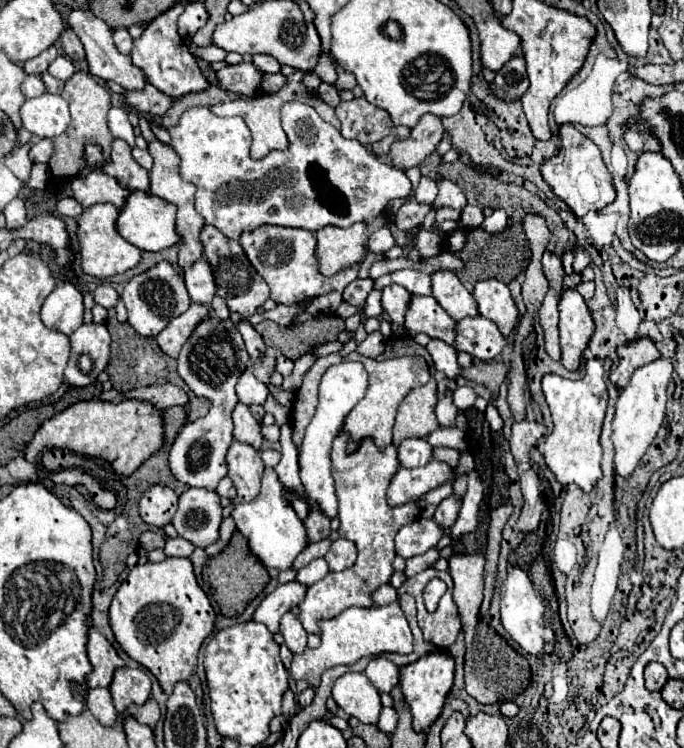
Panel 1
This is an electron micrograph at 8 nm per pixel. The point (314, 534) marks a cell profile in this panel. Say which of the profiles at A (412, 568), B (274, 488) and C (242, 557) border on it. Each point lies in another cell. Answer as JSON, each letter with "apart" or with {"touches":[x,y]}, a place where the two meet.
{"A":"apart","B":{"touches":[306,532]},"C":"apart"}

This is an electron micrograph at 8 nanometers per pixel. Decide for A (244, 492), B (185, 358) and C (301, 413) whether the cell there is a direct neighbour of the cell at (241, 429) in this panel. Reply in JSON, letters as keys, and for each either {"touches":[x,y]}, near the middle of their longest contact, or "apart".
{"A":{"touches":[246,443]},"B":{"touches":[232,420]},"C":"apart"}

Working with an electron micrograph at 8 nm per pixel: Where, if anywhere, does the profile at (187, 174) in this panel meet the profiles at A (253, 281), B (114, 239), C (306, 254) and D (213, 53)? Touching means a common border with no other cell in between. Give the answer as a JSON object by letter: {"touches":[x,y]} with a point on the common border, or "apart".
{"A":{"touches":[222,232]},"B":"apart","C":{"touches":[277,225]},"D":"apart"}

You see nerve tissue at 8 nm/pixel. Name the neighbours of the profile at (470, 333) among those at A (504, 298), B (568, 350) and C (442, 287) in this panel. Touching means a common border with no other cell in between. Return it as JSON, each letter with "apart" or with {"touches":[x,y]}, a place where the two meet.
{"A":{"touches":[494,323]},"B":"apart","C":{"touches":[467,316]}}

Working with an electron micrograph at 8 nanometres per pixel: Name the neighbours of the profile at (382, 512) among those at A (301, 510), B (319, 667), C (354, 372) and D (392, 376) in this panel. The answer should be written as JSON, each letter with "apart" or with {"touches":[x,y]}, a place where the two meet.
{"A":"apart","B":{"touches":[340,613]},"C":{"touches":[331,473]},"D":{"touches":[360,443]}}

